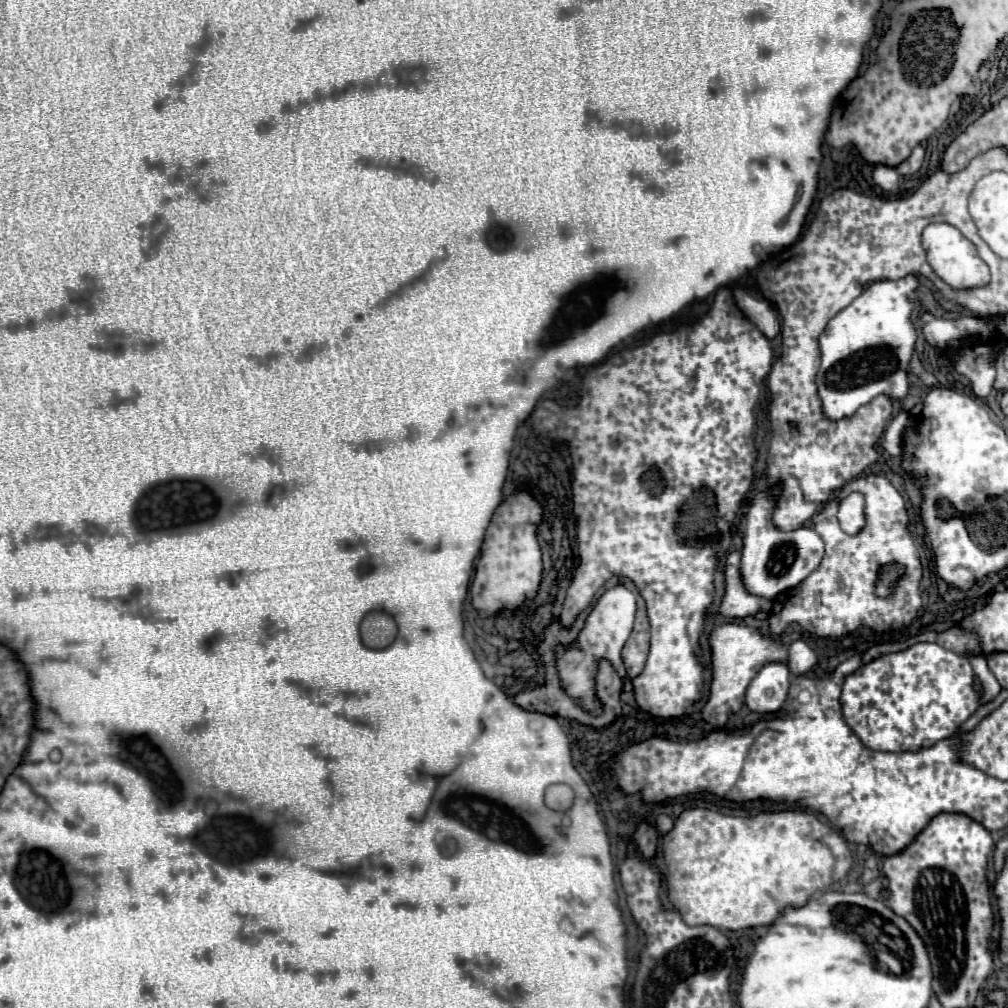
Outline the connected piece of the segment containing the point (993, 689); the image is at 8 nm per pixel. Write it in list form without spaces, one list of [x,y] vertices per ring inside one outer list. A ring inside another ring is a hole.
[[[970,656],[968,660],[970,660],[970,664],[978,666],[976,676],[982,678],[982,688],[984,688],[984,698],[982,698],[982,702],[992,700],[992,698],[1000,692],[1000,684],[998,684],[998,680],[992,676],[992,672],[988,670],[988,664],[986,664],[984,656]]]

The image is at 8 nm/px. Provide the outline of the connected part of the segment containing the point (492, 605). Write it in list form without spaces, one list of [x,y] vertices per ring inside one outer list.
[[[520,488],[500,502],[492,522],[486,530],[482,554],[476,564],[476,574],[470,586],[472,606],[480,618],[494,616],[502,610],[522,610],[528,600],[538,594],[542,580],[542,550],[538,544],[538,528],[544,518],[542,504],[530,494],[528,488]]]

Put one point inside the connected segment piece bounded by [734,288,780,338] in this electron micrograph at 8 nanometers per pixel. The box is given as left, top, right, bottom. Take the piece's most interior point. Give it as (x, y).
(761, 312)

